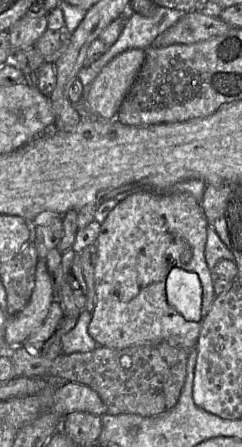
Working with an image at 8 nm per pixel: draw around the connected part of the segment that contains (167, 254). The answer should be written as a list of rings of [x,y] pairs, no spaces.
[[[155,191],[145,193],[133,193],[120,201],[109,213],[101,224],[101,230],[96,240],[98,256],[95,266],[95,308],[92,312],[92,319],[88,326],[89,335],[99,346],[112,349],[124,349],[131,346],[153,345],[166,342],[173,346],[179,346],[190,351],[198,343],[203,318],[209,312],[214,298],[214,275],[209,269],[205,260],[205,247],[207,242],[208,221],[196,198],[189,193],[165,194]]]

